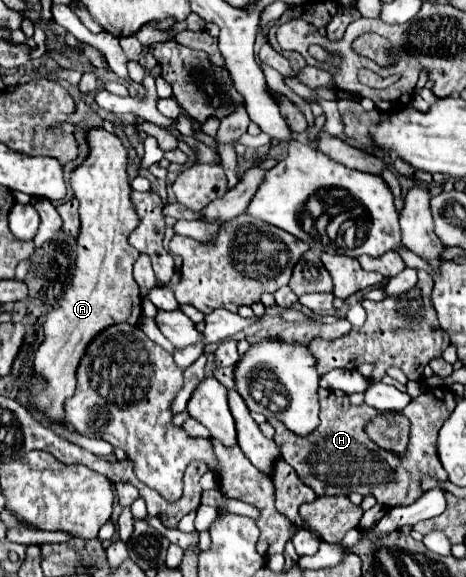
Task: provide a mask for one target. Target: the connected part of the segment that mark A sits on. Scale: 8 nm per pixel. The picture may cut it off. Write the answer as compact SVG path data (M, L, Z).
M102 128L90 130L88 142L90 142L90 156L72 172L72 178L70 178L70 186L76 194L76 200L80 202L80 222L82 222L80 236L78 236L78 258L76 258L74 278L72 278L68 292L62 298L62 304L46 316L46 324L44 324L46 336L34 356L34 374L46 382L46 388L40 394L30 394L30 388L26 386L26 390L22 390L16 398L20 406L40 410L50 422L60 424L70 432L76 432L76 430L74 430L74 426L70 426L64 420L64 402L70 396L74 396L76 368L78 368L78 362L82 360L82 354L86 352L86 346L100 334L100 330L106 330L106 326L114 326L120 322L136 324L136 320L142 314L140 312L142 298L138 292L138 284L134 282L134 276L132 276L132 266L138 258L138 250L134 250L128 244L130 232L136 230L136 226L138 226L138 214L130 200L132 186L130 186L130 180L126 174L128 152L116 134L110 134Z

